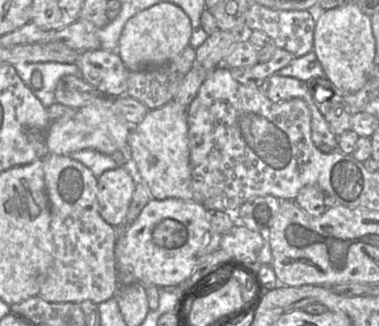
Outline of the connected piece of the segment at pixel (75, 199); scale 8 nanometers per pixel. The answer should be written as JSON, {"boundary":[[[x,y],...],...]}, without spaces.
{"boundary":[[[47,153],[43,158],[44,181],[47,189],[51,232],[54,243],[54,260],[42,282],[39,296],[49,303],[80,303],[91,301],[100,304],[113,297],[119,289],[115,245],[118,230],[101,217],[97,198],[97,181],[92,171],[70,155]]]}

